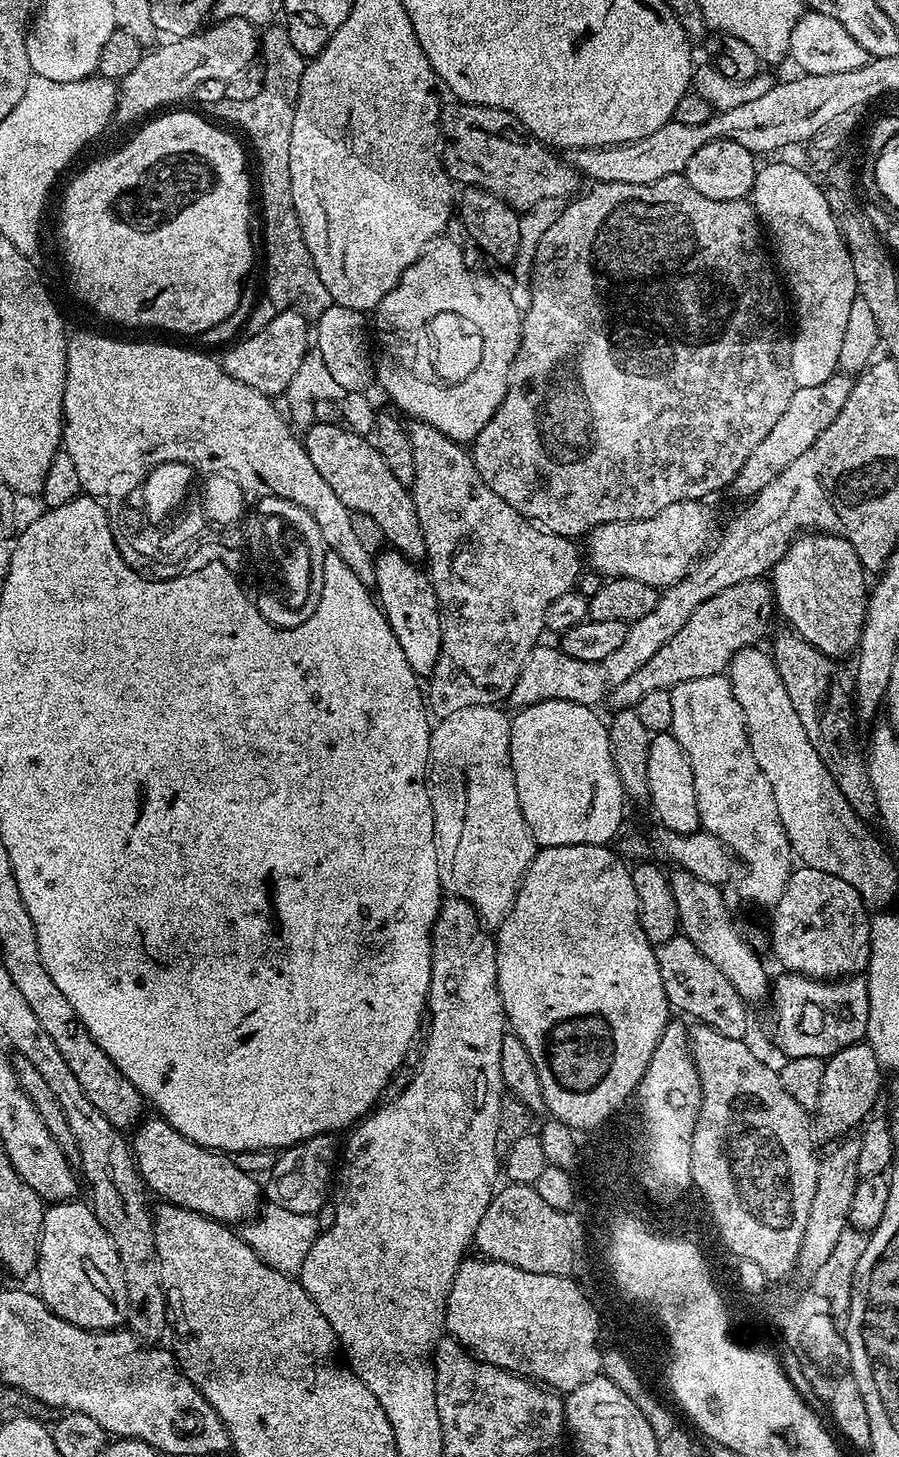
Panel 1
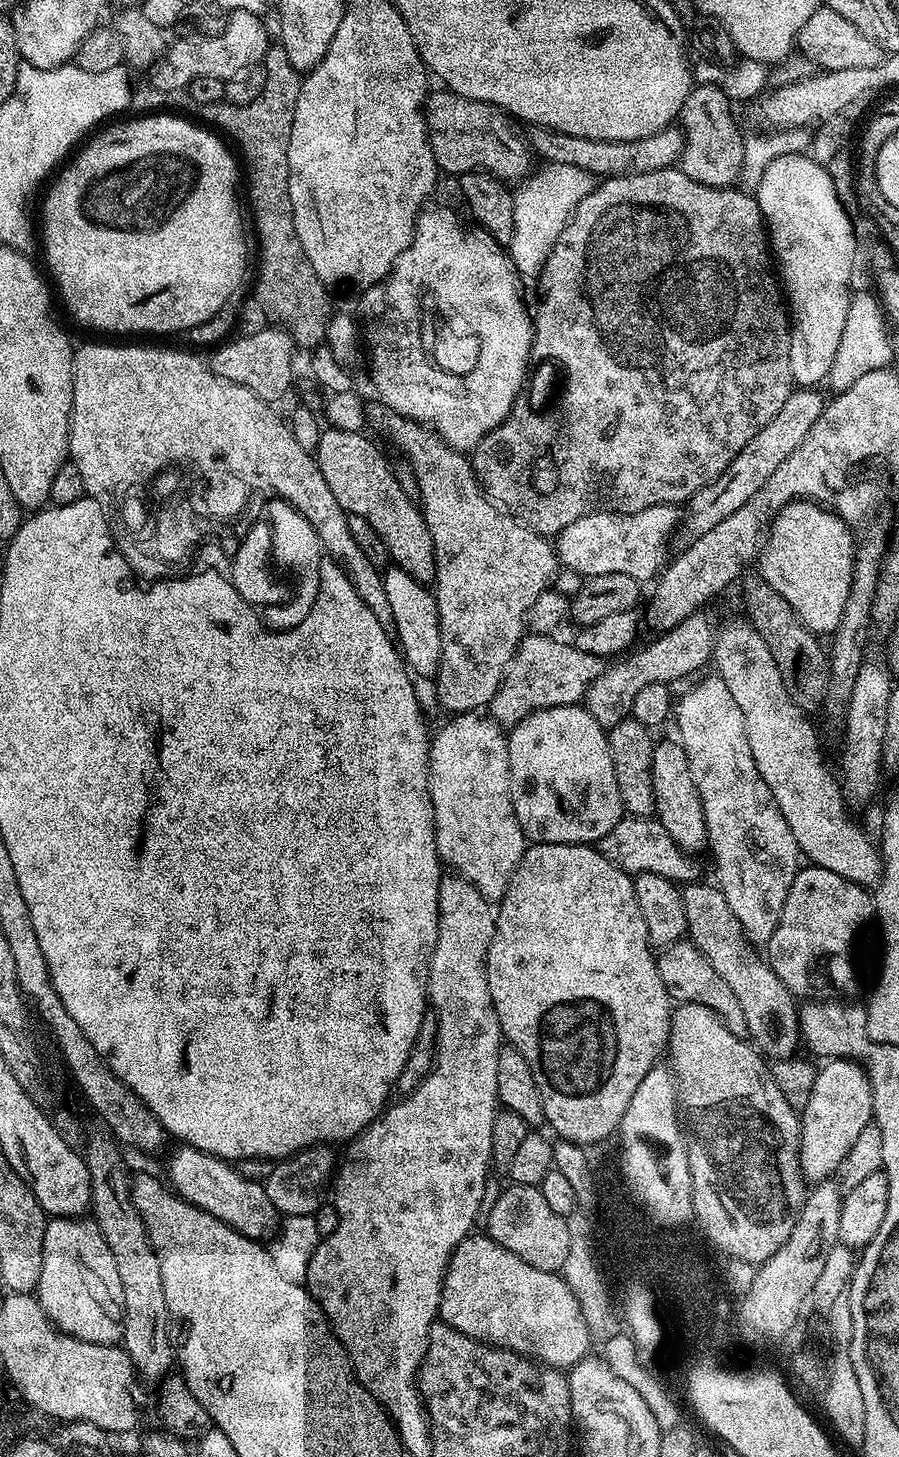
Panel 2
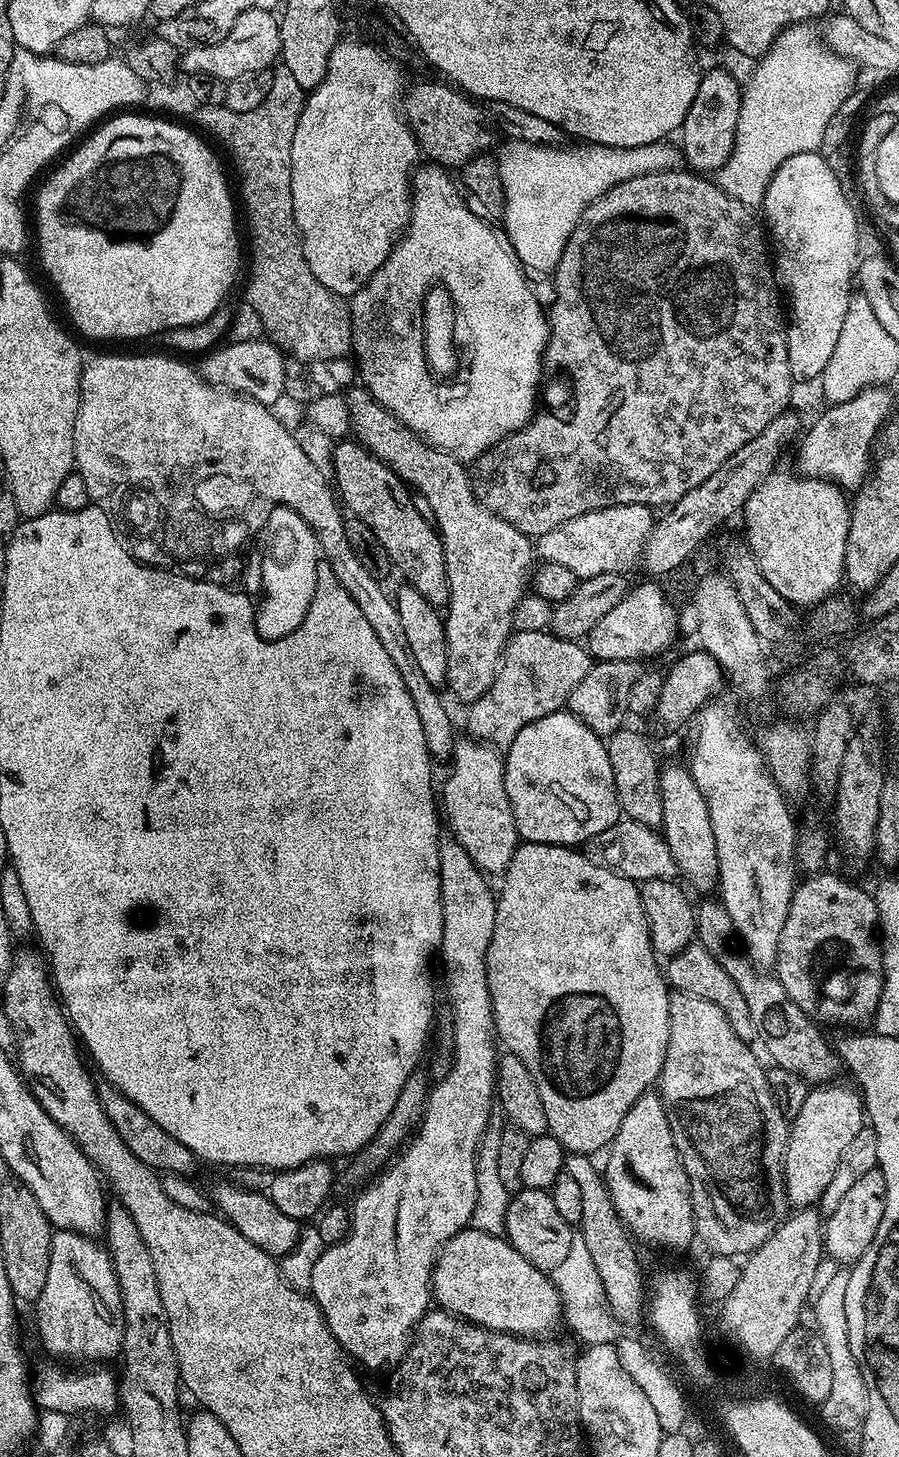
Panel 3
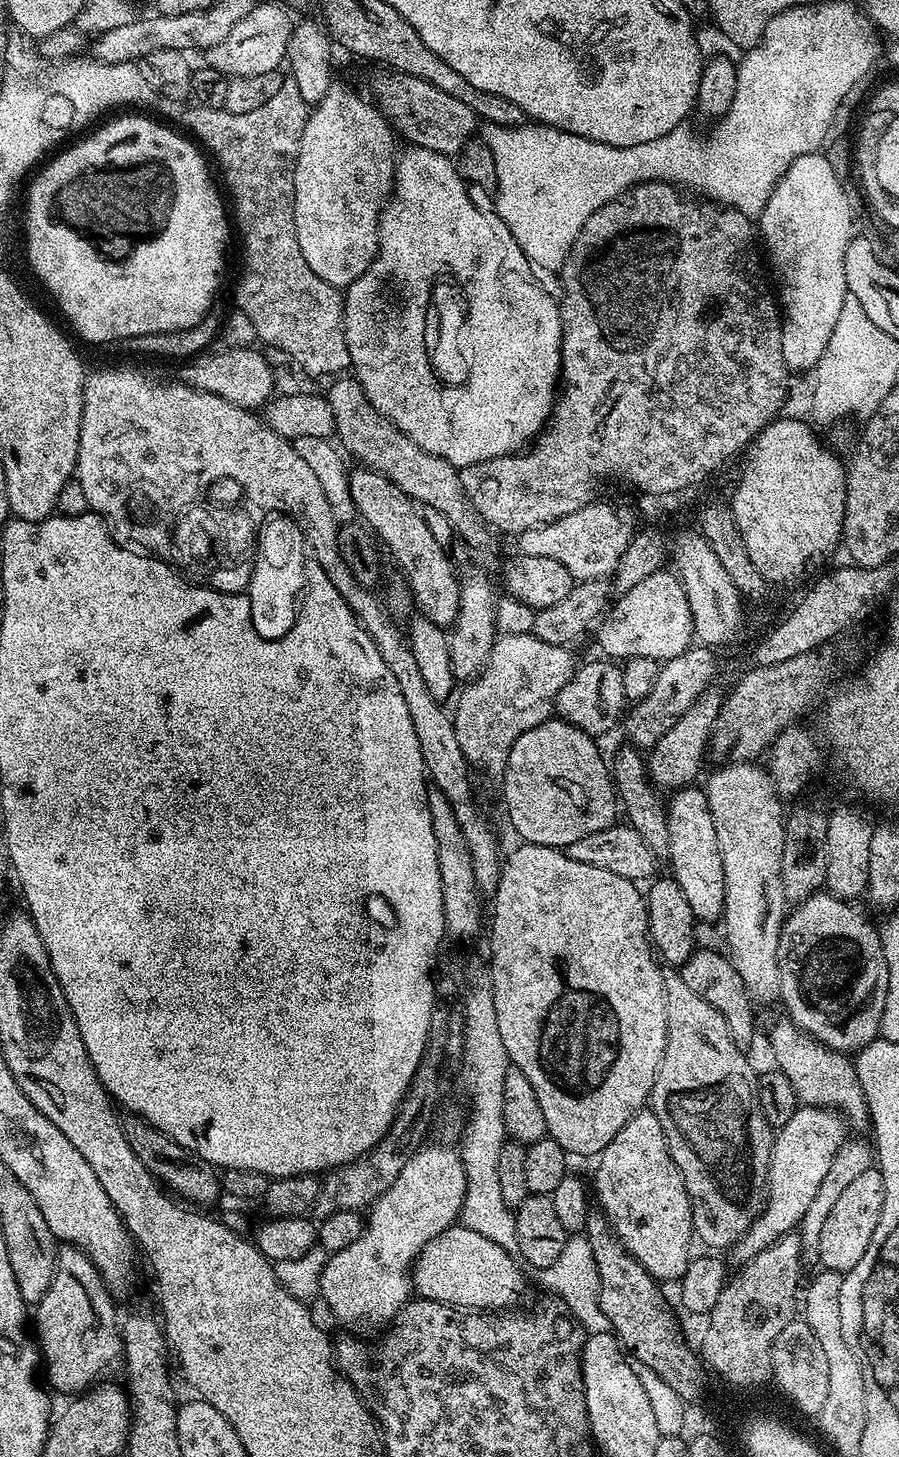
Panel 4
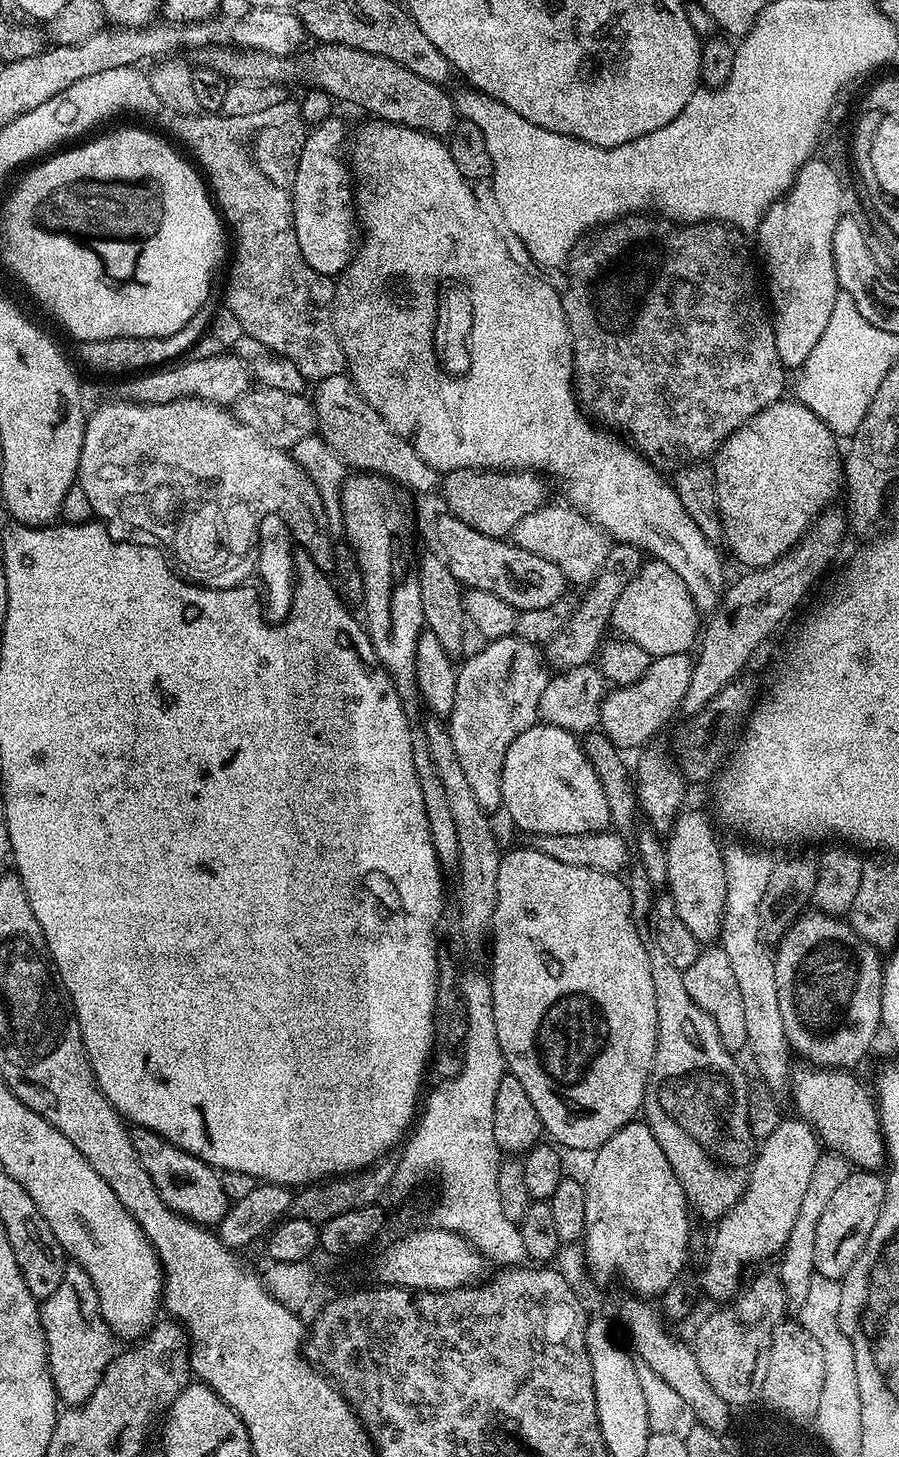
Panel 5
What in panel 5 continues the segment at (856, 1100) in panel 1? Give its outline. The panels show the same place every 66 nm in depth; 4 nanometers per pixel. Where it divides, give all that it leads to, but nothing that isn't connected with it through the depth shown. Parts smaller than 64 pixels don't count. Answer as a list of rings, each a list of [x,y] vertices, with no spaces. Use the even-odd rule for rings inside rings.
[[[793,1118],[781,1119],[777,1129],[763,1141],[752,1164],[752,1178],[744,1196],[715,1227],[716,1237],[708,1252],[708,1266],[704,1272],[704,1288],[716,1302],[727,1302],[739,1293],[742,1287],[740,1275],[744,1264],[756,1264],[768,1260],[784,1251],[786,1238],[798,1209],[802,1207],[802,1197],[810,1178],[816,1169],[816,1162],[822,1155],[820,1137],[806,1121]]]

